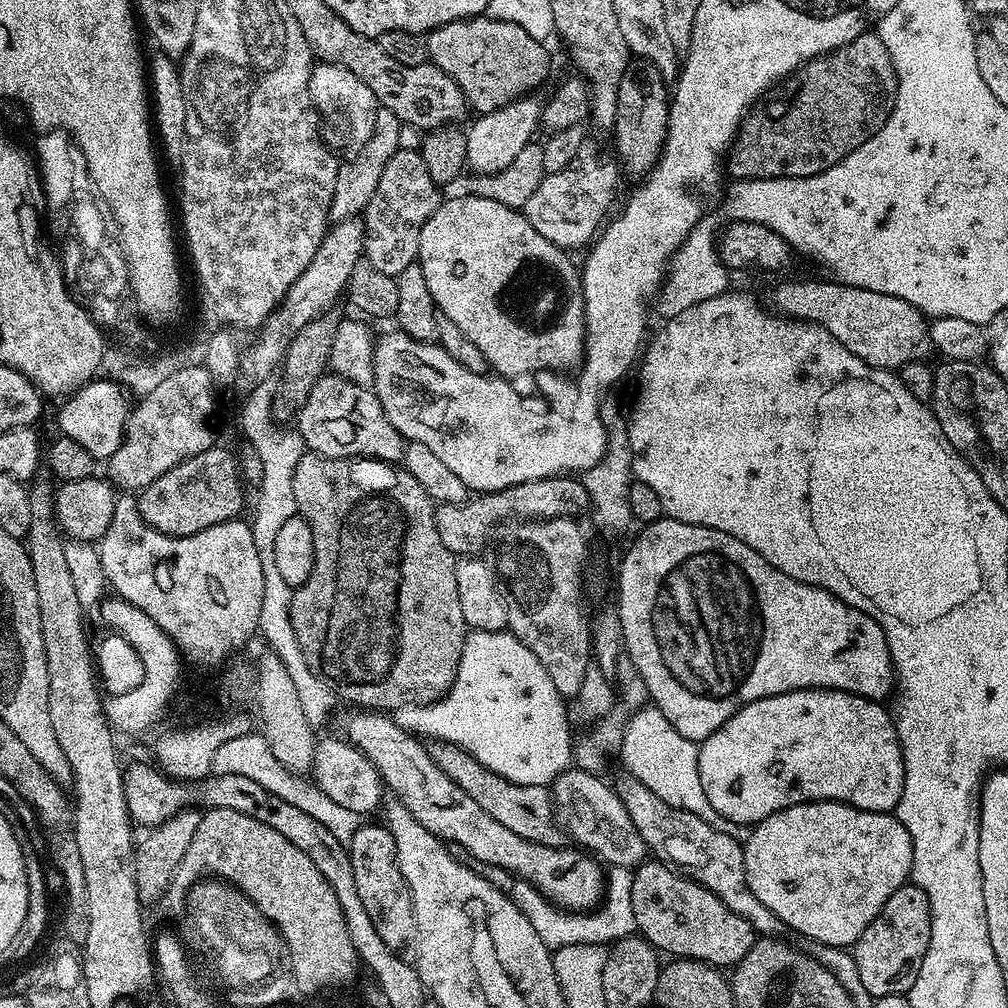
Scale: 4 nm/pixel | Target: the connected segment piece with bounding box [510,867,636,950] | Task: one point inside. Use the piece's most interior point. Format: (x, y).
(613, 920)

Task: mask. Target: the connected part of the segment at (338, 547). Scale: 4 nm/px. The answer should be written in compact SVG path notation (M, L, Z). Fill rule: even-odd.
M305 454L294 470L294 502L299 515L306 518L310 534L314 534L314 570L302 586L294 589L290 602L290 623L307 666L330 688L341 701L349 700L364 710L395 710L404 704L430 704L448 692L458 674L464 639L469 626L462 618L462 602L458 602L456 557L446 550L436 525L436 504L422 490L420 483L403 466L393 466L386 460L345 458L329 460L315 454Z

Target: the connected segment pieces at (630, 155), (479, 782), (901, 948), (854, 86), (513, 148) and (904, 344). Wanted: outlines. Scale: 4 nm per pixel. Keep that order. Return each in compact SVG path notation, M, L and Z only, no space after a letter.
M636 58L629 63L628 68L622 74L622 82L618 82L618 114L616 115L616 152L618 163L625 173L628 172L635 178L643 178L652 171L658 162L660 151L668 141L668 105L670 103L670 88L662 78L658 66L651 59Z
M432 742L427 745L427 750L432 760L455 784L462 786L490 818L502 822L506 830L514 830L520 838L526 838L530 842L538 842L547 848L567 848L570 837L567 827L558 819L556 805L552 802L551 791L545 785L535 782L527 784L515 784L498 774L491 772L482 762L478 762L466 750L462 750L457 744L445 744Z
M914 883L903 884L890 898L886 898L886 906L862 930L851 949L852 957L858 966L858 978L862 978L862 986L873 996L889 996L907 994L916 981L916 969L924 961L924 955L930 942L930 902L926 894Z
M869 30L858 38L854 38L854 42L850 42L846 46L842 46L838 50L829 52L826 56L819 56L816 60L810 60L807 64L803 64L801 68L796 69L791 76L783 81L782 89L771 93L767 98L761 99L759 103L753 107L752 111L745 116L740 128L736 132L735 138L732 139L732 147L726 153L726 172L730 177L739 180L765 180L766 178L778 178L779 176L793 176L794 178L806 178L818 174L822 170L826 170L830 166L834 166L842 158L846 158L846 154L850 154L850 150L854 150L858 146L862 146L862 142L866 142L866 138L870 138L879 130L886 122L886 118L890 118L892 107L896 101L896 71L892 65L890 54L886 50L886 46L882 42L882 38L875 31Z
M535 95L521 96L519 100L510 102L493 112L486 112L475 117L472 128L467 129L466 158L467 167L473 173L485 176L498 170L506 170L518 153L528 144L533 143L535 132L540 128L541 101Z
M800 280L797 284L784 284L776 292L776 300L789 312L791 319L796 322L819 324L820 327L834 334L850 354L854 354L871 368L899 370L911 360L924 360L933 355L932 339L928 337L929 321L911 304L911 299L891 292L875 292L869 288L859 288L825 280Z

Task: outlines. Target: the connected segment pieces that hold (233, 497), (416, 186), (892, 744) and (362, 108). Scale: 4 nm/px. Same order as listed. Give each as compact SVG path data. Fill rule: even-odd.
M213 446L202 450L202 454L194 454L194 458L186 458L140 491L140 513L147 524L167 536L193 536L241 515L246 489L242 470L237 457L220 447Z
M400 148L383 167L382 178L375 187L373 197L364 208L364 255L382 274L396 277L406 270L406 266L417 263L420 254L422 226L438 210L442 202L441 185L430 178L430 170L426 170L426 162L422 162L420 151Z
M804 688L801 692L787 692L750 702L745 708L737 710L729 720L699 745L698 778L702 778L702 790L706 790L706 798L710 798L710 806L718 810L721 821L729 820L732 824L748 824L747 826L759 824L761 820L770 818L770 814L778 810L786 810L795 804L809 804L812 800L836 800L839 804L851 804L861 812L891 813L902 798L904 759L893 713L889 709L887 712L884 707L883 703L867 700L852 692L837 692L834 688Z
M317 63L310 74L310 98L320 116L325 144L337 154L353 154L362 150L374 134L377 100L373 91L350 70L342 66Z

